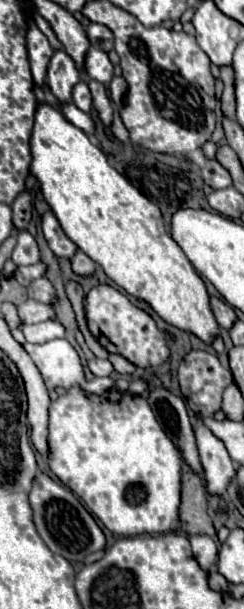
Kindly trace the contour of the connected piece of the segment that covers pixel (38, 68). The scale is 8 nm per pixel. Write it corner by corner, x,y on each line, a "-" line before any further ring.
30,22
30,30
26,36
26,46
28,46
28,58
30,58
30,68
32,68
32,78
38,88
44,88
46,80
46,68
48,62
54,54
48,38
38,30
34,22

